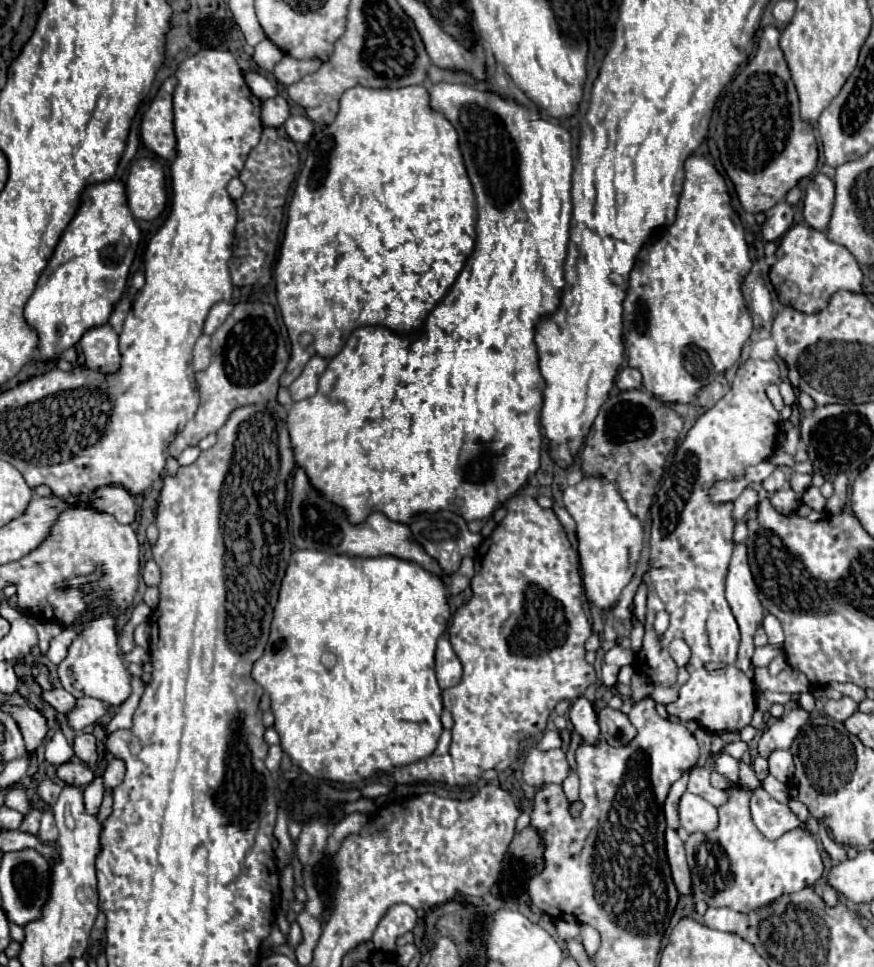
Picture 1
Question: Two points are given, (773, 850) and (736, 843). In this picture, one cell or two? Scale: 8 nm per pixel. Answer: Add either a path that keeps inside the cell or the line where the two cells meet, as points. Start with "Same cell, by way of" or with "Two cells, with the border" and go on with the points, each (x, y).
Same cell, by way of (755, 845)

